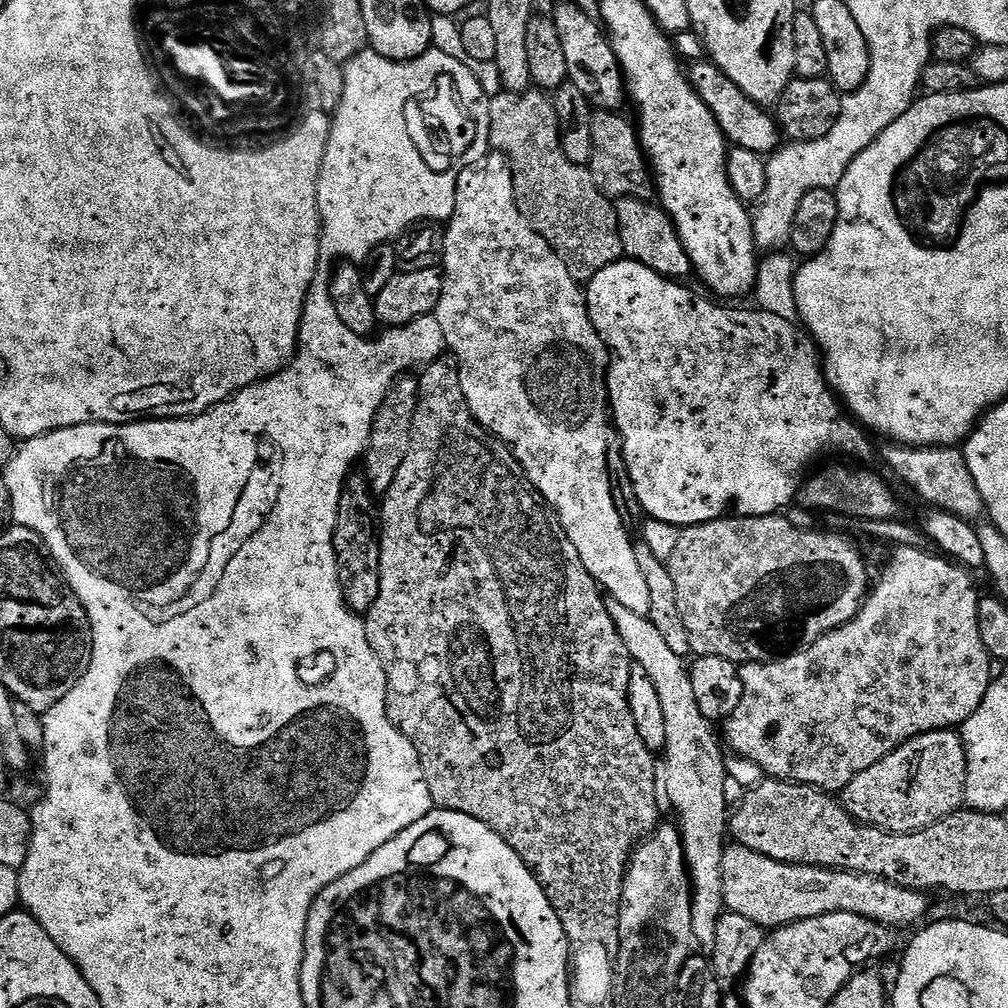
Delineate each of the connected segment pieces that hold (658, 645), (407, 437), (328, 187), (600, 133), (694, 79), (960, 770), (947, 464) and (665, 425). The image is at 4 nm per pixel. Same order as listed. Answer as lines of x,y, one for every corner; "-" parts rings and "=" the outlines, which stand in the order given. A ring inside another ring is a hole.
613,599
608,600
608,613
614,626
618,626
618,634
622,634
622,642
626,642
626,650
630,650
633,664
642,666
642,670
646,670
647,676
654,682
662,705
666,722
666,746
662,753
662,792
663,795
664,792
668,795
673,810
680,815
680,820
678,819
680,841
684,845
684,863
687,865
688,879
692,883
692,939
697,949
711,954
714,950
714,934
717,933
718,922
726,911
722,894
722,858
726,847
726,837
730,832
730,804
728,808
727,792
730,784
728,771
724,765
726,752
722,747
722,740
717,729
716,732
712,729
715,728
713,721
706,719
701,708
698,707
694,686
690,682
690,668
685,657
674,654
674,650
670,650
668,643
662,639
660,631
654,627
654,622
650,622
647,616
634,614
634,610
622,606
622,602
=
412,376
399,377
374,416
367,450
362,458
362,474
367,478
373,495
383,496
388,492
393,485
395,475
398,474
399,467
409,453
418,396
419,381
=
433,15
431,19
431,47
440,52
429,50
413,60
394,61
365,50
343,65
344,89
340,105
331,117
332,129
318,178
321,253
367,254
378,246
395,242
406,229
421,222
451,220
456,205
458,172
455,167
444,168
448,164
448,156
444,152
460,156
464,152
464,144
477,148
475,151
480,154
489,151
490,96
484,93
479,78
468,65
457,17
-
411,100
452,101
449,104
436,104
432,112
427,112
424,108
408,104
=
593,111
590,138
592,146
592,177
598,190
609,198
636,196
639,200
651,201
654,196
654,177
650,171
648,157
640,147
638,128
631,119
620,116
619,111
=
701,58
693,68
690,68
690,79
702,102
710,106
710,114
714,114
718,126
724,131
724,139
729,145
742,150
754,150
761,154
771,154
781,147
782,132
773,113
754,103
746,94
742,94
742,90
734,86
734,82
726,78
726,74
722,74
717,64
=
943,728
937,732
927,732
915,736
900,748
895,748
886,758
882,758
870,770
858,774
845,786
842,793
844,809
862,824
872,824
888,832
917,832
930,827
934,822
959,812
965,807
966,790
966,750
964,737
959,731
=
895,442
885,445
880,452
885,466
898,479
905,480
929,504
929,509
949,512
969,522
984,512
982,494
978,494
978,486
974,486
974,474
970,474
970,466
966,466
963,451
955,447
911,449
907,444
=
627,258
614,261
610,266
606,266
606,270
598,270
598,274
594,274
594,278
586,284
588,313
592,325
610,353
606,377
610,416
614,421
615,431
616,428
620,431
620,444
624,447
624,464
628,467
628,476
632,479
636,500
644,507
645,517
672,524
683,530
691,528
694,524
721,519
729,511
727,508
731,504
741,516
774,516
783,513
797,499
801,483
806,476
804,467
823,448
833,448
834,451
845,452
848,456
871,454
872,448
867,440
869,437
862,431
859,423
849,419
835,391
829,388
828,380
824,376
822,357
811,336
802,335
801,329
793,321
778,318
778,314
761,312
755,307
723,308
720,304
711,304
710,301
695,296
690,289
683,288
684,286
683,283
660,276
654,270
650,270
650,266
642,266
642,262
634,262

